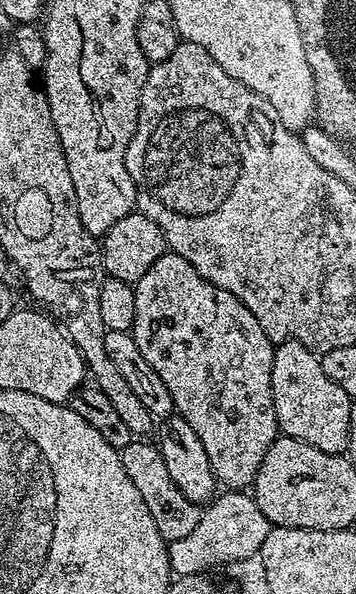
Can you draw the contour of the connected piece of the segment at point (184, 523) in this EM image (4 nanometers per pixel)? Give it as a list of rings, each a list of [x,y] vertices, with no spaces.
[[[134,440],[120,452],[123,468],[127,468],[127,476],[131,476],[131,484],[139,488],[139,496],[143,496],[143,504],[147,504],[147,512],[151,512],[155,528],[159,528],[166,543],[179,540],[195,529],[195,524],[199,524],[201,519],[202,507],[187,500],[187,496],[183,496],[179,488],[175,488],[175,480],[171,480],[171,475],[167,473],[167,464],[163,464],[163,456],[156,445],[149,440]]]

